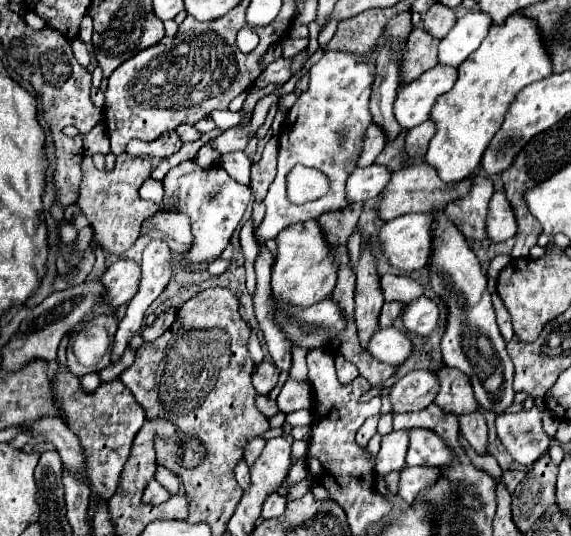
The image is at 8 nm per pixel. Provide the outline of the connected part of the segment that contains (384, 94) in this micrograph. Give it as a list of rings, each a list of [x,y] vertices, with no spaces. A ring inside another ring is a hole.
[[[387,50],[381,52],[377,60],[377,80],[373,84],[373,96],[371,96],[371,112],[373,112],[373,122],[377,122],[385,132],[387,138],[393,140],[401,126],[397,124],[393,116],[393,102],[397,96],[397,84],[399,84],[399,70],[395,64],[397,56],[389,54]]]

